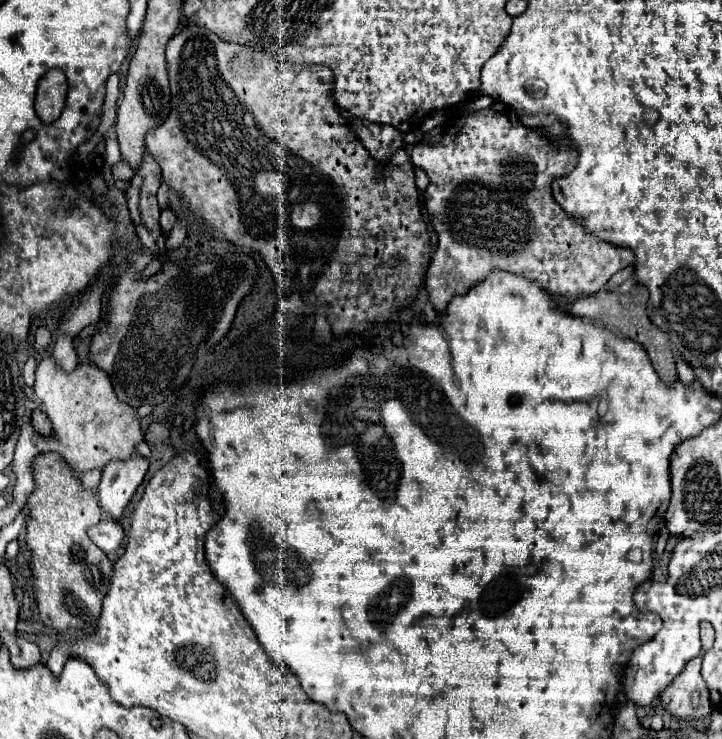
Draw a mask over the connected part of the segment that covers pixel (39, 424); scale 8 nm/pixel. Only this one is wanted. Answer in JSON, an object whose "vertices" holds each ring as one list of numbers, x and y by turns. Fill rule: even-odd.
{"vertices":[[34,410,34,412,32,412,32,426,34,426,34,430,38,430,40,434,50,434,50,430,52,430,50,420,48,420,48,416,46,416,42,410]]}

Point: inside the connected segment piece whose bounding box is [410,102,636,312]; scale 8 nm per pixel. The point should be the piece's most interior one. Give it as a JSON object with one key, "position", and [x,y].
{"position":[489,197]}

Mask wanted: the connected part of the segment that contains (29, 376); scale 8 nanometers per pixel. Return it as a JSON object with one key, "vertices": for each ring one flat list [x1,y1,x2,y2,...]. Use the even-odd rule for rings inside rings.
{"vertices":[[30,356,28,362,24,364,22,376,24,376,24,382,26,382,28,386,34,386,34,378,36,378,36,360,34,360,34,356]]}

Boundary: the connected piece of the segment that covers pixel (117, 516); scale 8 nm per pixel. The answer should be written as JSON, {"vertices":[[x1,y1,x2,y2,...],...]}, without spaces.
{"vertices":[[140,454,132,456,132,460,126,462,110,462,104,472,98,486,98,498,100,508,116,522,122,520,124,510,128,502,132,500,136,488,142,484,144,474,148,470,148,460]]}

